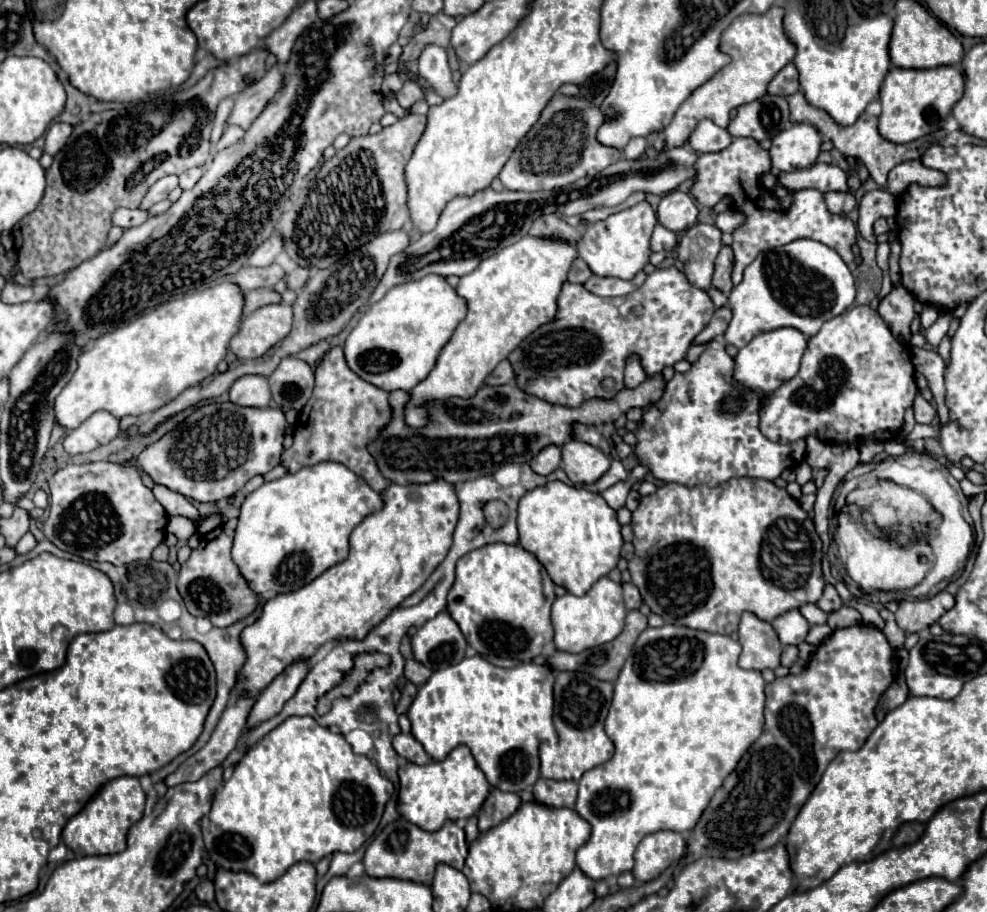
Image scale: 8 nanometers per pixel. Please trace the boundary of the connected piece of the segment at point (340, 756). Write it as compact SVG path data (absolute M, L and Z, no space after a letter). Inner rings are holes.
M288 717L240 759L232 777L214 795L212 811L202 821L204 847L218 867L248 871L262 883L270 883L284 875L292 863L318 863L330 853L352 853L362 847L376 831L392 793L394 785L380 775L374 761L356 755L344 735L332 733L312 717Z

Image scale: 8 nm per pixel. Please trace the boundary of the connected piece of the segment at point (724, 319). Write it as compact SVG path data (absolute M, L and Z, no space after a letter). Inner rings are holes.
M720 307L714 311L714 317L712 321L696 335L696 339L692 341L692 345L698 345L698 343L708 343L710 339L722 335L730 323L730 317L732 317L732 311L728 307Z

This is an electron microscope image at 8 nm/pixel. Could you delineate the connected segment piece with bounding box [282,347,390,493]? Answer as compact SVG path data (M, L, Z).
M332 347L316 365L316 387L312 399L302 409L294 427L294 445L282 453L282 463L290 473L322 461L336 461L362 477L374 491L384 491L388 481L380 475L366 445L376 439L380 427L390 419L388 393L360 379L344 359L342 347Z

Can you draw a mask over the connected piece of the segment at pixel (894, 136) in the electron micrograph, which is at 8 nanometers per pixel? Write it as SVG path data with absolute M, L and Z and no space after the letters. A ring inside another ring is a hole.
M940 65L932 69L902 69L892 67L880 87L880 135L892 143L910 143L924 135L942 129L952 107L964 93L964 75L954 65Z

